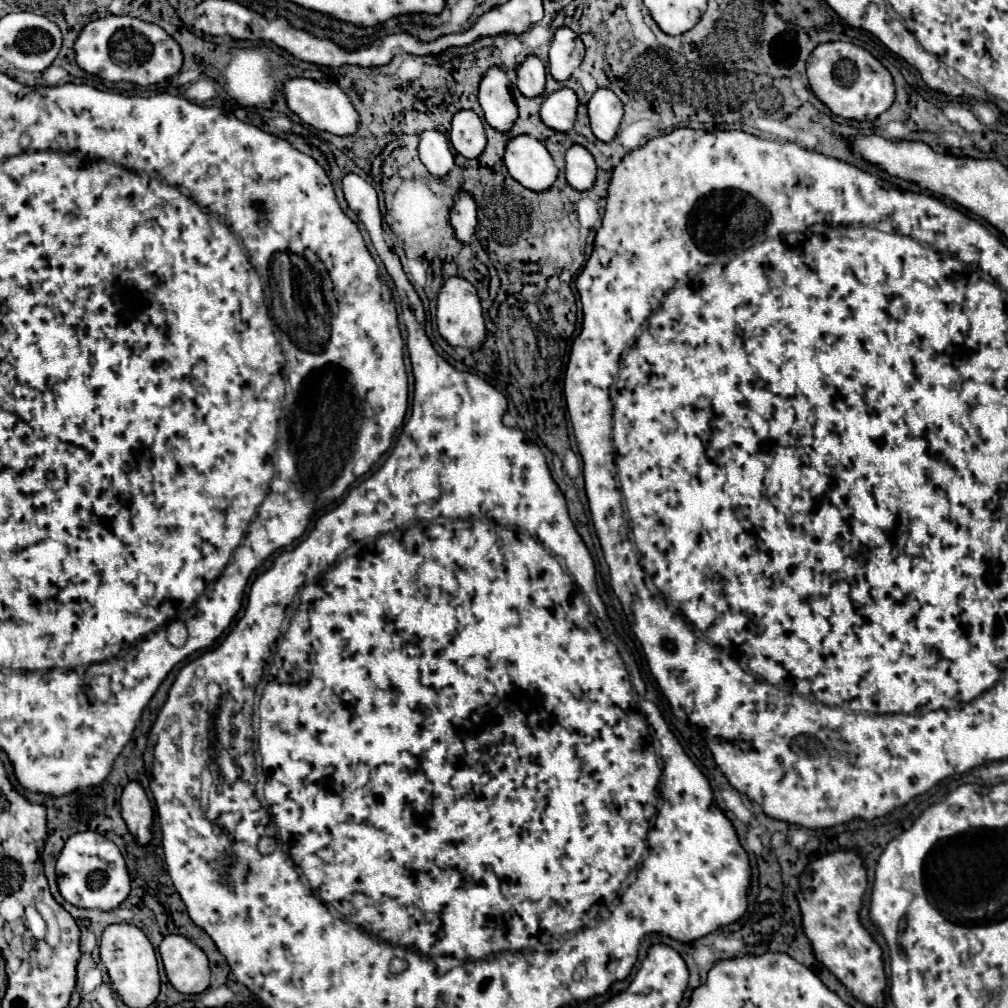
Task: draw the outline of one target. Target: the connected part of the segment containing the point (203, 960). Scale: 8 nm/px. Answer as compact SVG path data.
M170 934L160 944L160 956L170 984L182 994L198 994L210 986L206 954L186 936Z

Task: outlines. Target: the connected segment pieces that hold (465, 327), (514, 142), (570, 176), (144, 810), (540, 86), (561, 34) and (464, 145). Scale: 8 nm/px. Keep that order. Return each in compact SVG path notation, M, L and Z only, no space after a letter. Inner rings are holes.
M460 276L448 278L444 282L444 286L440 288L436 318L438 318L438 332L452 346L466 346L470 350L478 350L480 344L486 338L486 326L484 326L482 306L480 306L476 288L468 280L460 278Z
M520 134L508 140L504 150L504 164L514 180L534 192L548 190L558 176L558 168L554 166L546 146L528 134Z
M572 144L566 152L564 174L572 188L576 188L580 192L590 190L596 180L596 162L594 162L592 154L584 146Z
M132 780L124 786L122 798L122 818L128 824L128 830L136 838L138 844L148 844L152 838L152 806L150 800L138 780Z
M528 56L518 68L518 90L528 96L540 96L544 92L544 62L538 56Z
M562 26L554 32L554 38L550 42L550 72L556 80L568 80L572 70L580 66L584 58L584 44L580 36Z
M460 110L452 118L450 142L464 158L478 158L486 146L482 120L474 110Z

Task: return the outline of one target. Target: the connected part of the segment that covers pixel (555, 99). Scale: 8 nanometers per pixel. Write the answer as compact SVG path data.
M560 88L544 98L540 108L540 118L552 130L568 132L572 130L576 120L576 106L578 106L578 98L574 90Z

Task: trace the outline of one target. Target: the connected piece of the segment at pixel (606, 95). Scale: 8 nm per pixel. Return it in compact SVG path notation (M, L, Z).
M598 88L588 102L588 116L592 132L600 136L602 142L610 142L622 120L622 102L612 90Z

